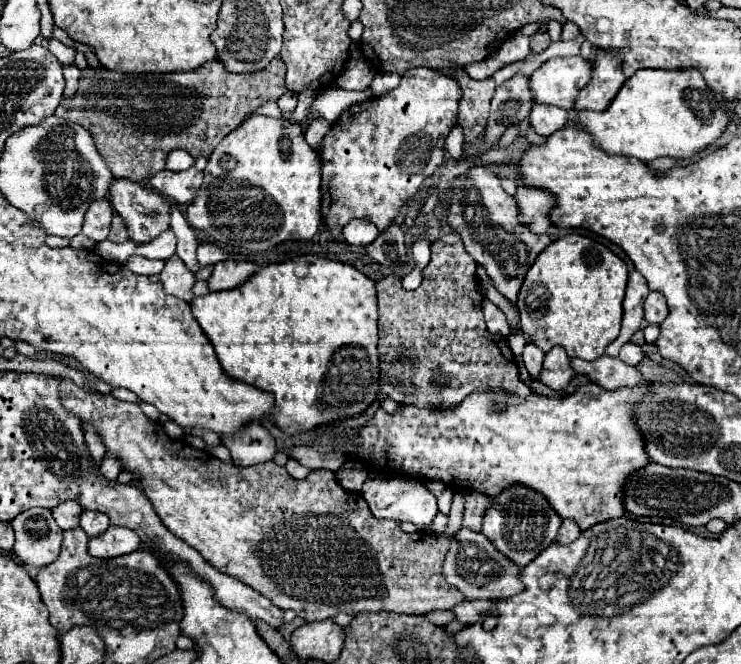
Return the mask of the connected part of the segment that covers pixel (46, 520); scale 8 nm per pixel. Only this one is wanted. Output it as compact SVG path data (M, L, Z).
M28 509L14 521L14 553L30 567L50 565L62 547L62 529L56 525L50 509Z

